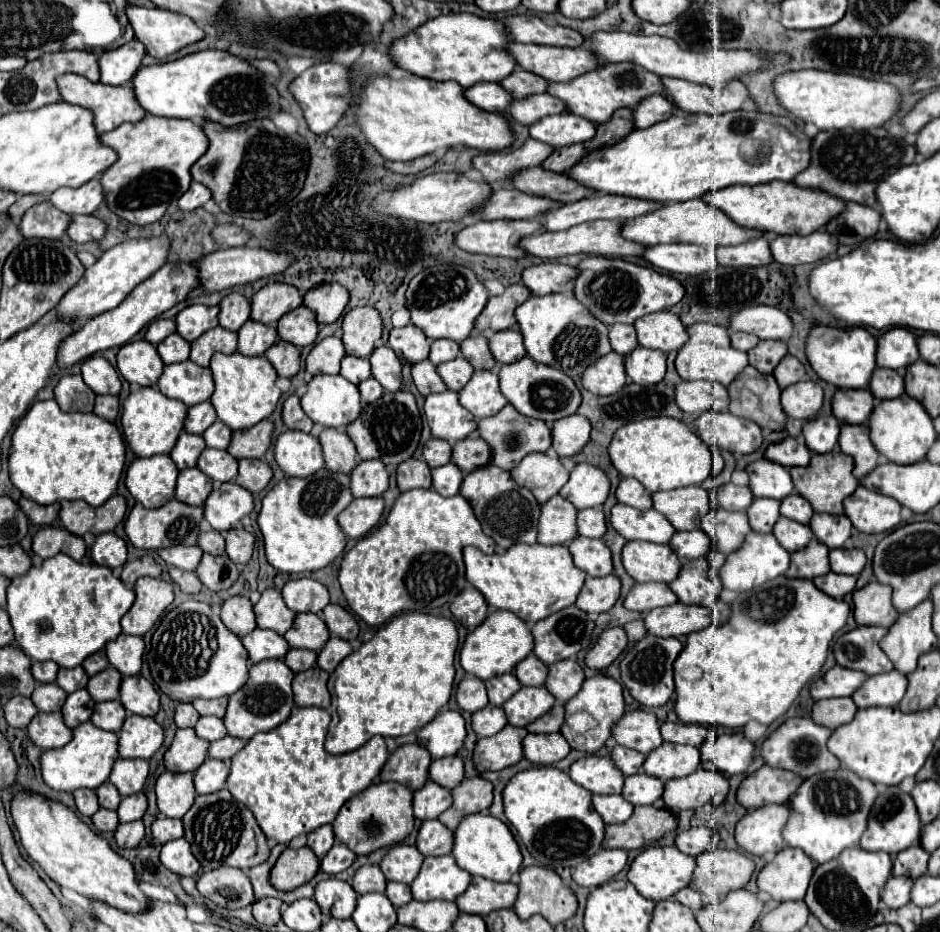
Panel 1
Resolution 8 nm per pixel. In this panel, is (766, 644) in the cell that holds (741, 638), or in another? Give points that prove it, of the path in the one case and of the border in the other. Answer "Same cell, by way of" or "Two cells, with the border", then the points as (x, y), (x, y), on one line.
Same cell, by way of (753, 644)

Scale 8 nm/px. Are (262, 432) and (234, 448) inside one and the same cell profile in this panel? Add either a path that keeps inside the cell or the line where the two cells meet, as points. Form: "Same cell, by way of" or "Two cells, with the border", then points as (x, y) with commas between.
Same cell, by way of (259, 439)

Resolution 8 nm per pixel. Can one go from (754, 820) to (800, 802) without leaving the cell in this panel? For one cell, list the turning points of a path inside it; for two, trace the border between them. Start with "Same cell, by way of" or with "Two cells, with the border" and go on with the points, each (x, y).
Two cells, with the border (783, 839), (782, 832), (790, 817), (789, 807)

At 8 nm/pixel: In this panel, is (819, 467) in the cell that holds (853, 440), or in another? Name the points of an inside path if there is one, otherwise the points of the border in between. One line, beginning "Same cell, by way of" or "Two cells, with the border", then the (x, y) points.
Two cells, with the border (838, 448), (840, 448), (840, 450), (843, 451), (843, 453), (846, 453), (847, 455), (853, 457), (853, 475), (860, 482)

